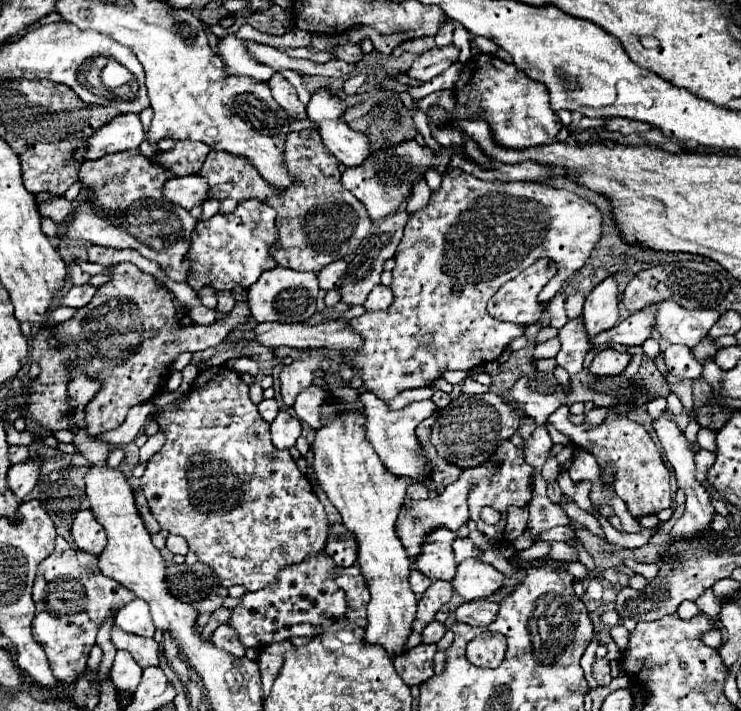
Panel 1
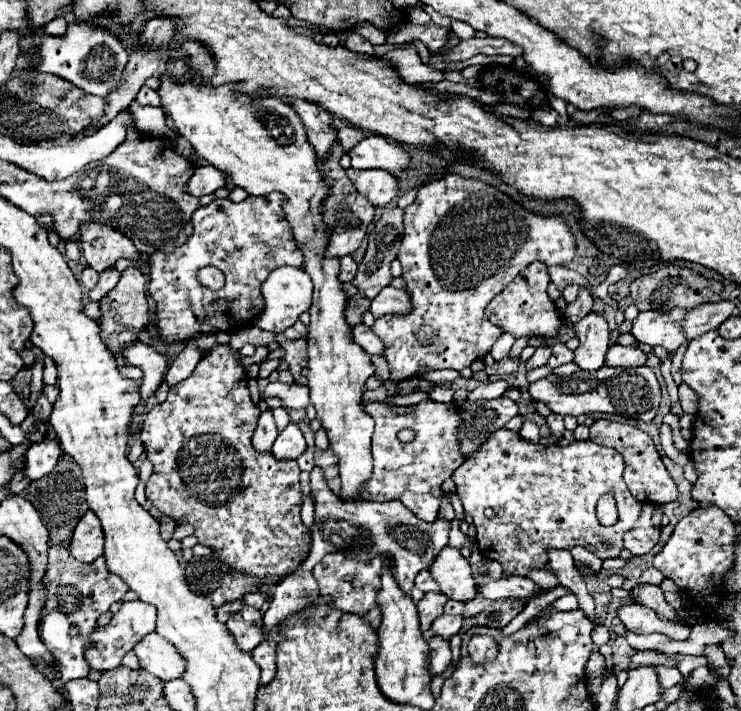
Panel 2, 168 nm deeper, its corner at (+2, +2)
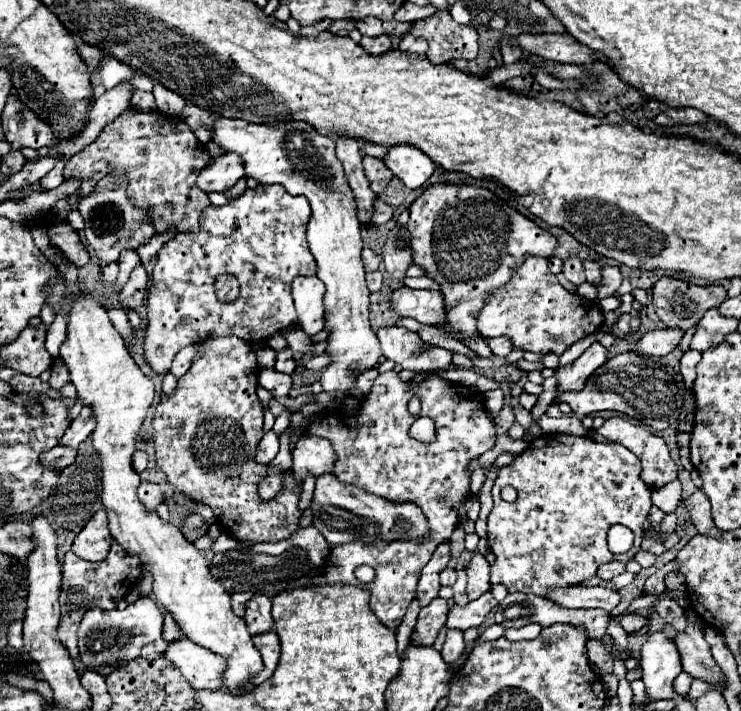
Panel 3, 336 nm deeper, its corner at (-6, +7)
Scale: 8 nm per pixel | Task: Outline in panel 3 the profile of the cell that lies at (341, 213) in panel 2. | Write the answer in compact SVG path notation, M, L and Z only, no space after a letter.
M380 197L374 201L374 213L372 213L372 227L384 225L388 219L392 219L392 207L386 205Z

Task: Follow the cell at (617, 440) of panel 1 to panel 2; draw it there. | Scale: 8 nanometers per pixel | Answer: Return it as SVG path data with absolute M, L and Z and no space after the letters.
M596 420L590 426L590 440L600 444L600 446L610 446L616 448L622 456L624 456L625 468L623 479L628 486L628 490L632 492L634 498L638 498L638 502L652 502L652 504L668 504L672 500L676 500L678 492L676 492L676 484L672 480L672 476L668 474L666 466L662 464L662 458L652 442L652 438L628 424L620 424L620 422L612 422L612 420Z

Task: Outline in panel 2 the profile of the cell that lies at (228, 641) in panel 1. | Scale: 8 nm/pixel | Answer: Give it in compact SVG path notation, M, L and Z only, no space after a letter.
M244 606L240 612L230 616L226 626L234 634L236 644L242 650L246 650L246 652L254 650L264 640L264 634L262 634L262 612L258 608Z

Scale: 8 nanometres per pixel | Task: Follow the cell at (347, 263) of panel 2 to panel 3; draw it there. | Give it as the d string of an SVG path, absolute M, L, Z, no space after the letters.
M364 249L362 251L362 263L364 263L366 271L376 271L380 267L380 257L372 249Z

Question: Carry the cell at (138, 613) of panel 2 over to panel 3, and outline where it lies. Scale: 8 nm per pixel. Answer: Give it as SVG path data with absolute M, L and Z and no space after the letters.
M140 597L136 603L128 605L124 611L102 611L102 609L90 609L84 615L84 621L78 629L78 647L80 657L84 665L100 675L112 673L122 663L136 659L140 655L140 649L162 637L162 623L164 613L158 607L158 603L150 597Z

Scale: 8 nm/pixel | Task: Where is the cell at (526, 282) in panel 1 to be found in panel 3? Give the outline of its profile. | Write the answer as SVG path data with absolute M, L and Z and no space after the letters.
M528 257L520 269L512 275L506 287L492 293L490 301L478 315L478 329L484 337L506 335L512 339L514 347L548 353L554 351L562 355L572 343L594 333L602 325L602 309L588 299L568 293L548 269L548 261L542 257Z

